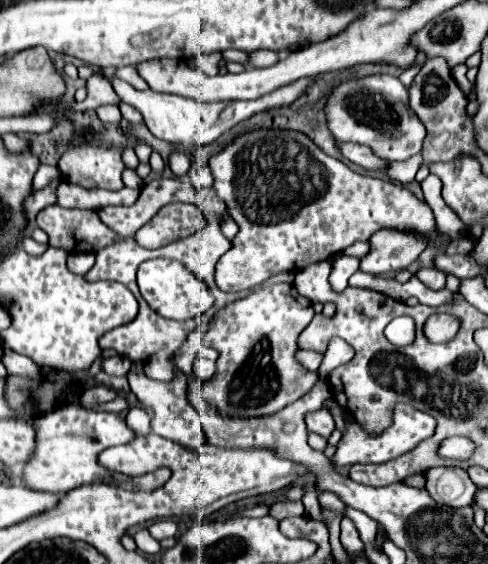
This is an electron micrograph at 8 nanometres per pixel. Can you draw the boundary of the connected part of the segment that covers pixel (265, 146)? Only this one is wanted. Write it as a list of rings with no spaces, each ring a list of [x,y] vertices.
[[[250,131],[214,155],[210,159],[210,171],[216,181],[216,195],[226,203],[230,217],[238,225],[232,247],[216,263],[216,285],[222,291],[252,289],[278,271],[294,271],[294,265],[296,269],[304,269],[312,263],[326,261],[356,241],[368,241],[374,231],[384,227],[416,231],[426,235],[436,247],[443,245],[443,238],[434,231],[436,221],[428,203],[418,201],[400,183],[352,171],[296,131]]]

